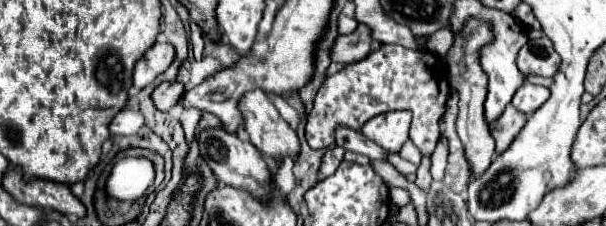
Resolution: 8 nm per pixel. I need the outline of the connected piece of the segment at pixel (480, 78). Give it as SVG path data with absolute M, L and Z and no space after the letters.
M470 19L466 23L466 29L460 35L454 37L454 45L450 47L450 51L444 59L446 67L448 67L448 73L450 73L450 85L460 95L460 103L458 103L460 113L458 113L458 121L456 121L456 131L458 131L458 137L464 145L464 155L466 155L466 161L470 163L470 171L472 171L474 179L488 169L488 165L492 163L492 157L494 157L494 139L490 137L488 121L482 113L482 105L484 105L484 99L486 99L488 77L478 63L478 49L482 45L490 43L490 41L492 41L492 31L484 23Z

